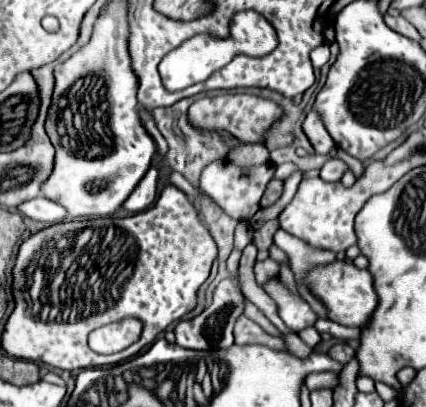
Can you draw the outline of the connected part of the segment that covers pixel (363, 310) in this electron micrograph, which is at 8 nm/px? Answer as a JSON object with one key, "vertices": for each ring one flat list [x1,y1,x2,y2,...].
{"vertices":[[332,263,330,267,320,267,310,275,310,283,314,283,314,289,318,291,318,297,326,303,328,307,328,317,340,325,346,327,366,327,372,319,372,313,378,307,378,295,374,289,374,277,370,271,358,269,352,263]]}

